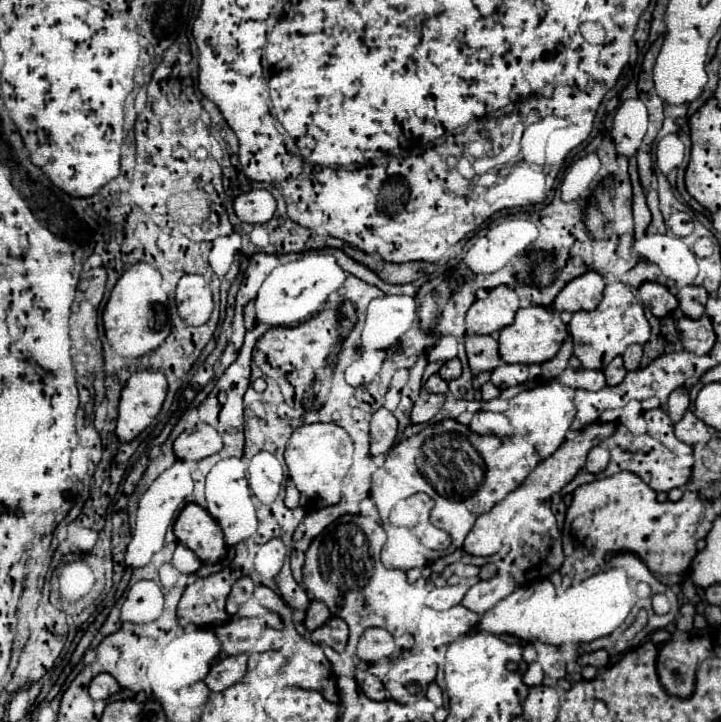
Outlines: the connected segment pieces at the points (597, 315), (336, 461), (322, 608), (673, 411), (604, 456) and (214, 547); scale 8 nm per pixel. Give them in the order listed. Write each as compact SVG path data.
M609 282L603 292L603 300L591 312L575 312L569 324L569 334L573 338L573 354L579 358L583 368L603 370L615 356L623 354L627 346L649 340L649 322L643 312L641 300L623 282Z
M305 424L289 438L285 462L297 490L301 492L301 508L305 512L315 512L341 500L341 482L353 464L353 442L337 424Z
M313 600L313 602L309 604L309 608L307 608L307 618L305 618L307 628L317 628L317 626L321 626L327 618L329 618L329 610L327 610L325 602Z
M679 386L679 388L675 388L671 394L669 394L669 414L671 414L671 418L673 420L679 420L683 414L685 414L685 410L689 408L689 390L685 388L685 386Z
M605 444L593 446L587 456L587 472L599 474L607 468L607 464L609 464L609 448Z
M189 502L181 510L175 522L175 534L203 562L215 562L225 554L227 540L223 528L203 506L195 502Z

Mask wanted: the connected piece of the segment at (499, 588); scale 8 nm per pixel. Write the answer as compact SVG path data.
M495 576L491 580L481 580L469 588L469 592L463 598L463 606L477 614L485 614L514 589L515 586L509 587L503 584L501 576Z

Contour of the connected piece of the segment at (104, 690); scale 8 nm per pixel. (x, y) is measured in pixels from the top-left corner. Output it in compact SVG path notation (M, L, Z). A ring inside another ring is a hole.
M97 674L93 680L91 680L91 684L89 684L89 694L91 694L91 698L93 700L99 700L99 698L107 698L109 694L113 694L113 692L117 692L117 682L115 682L115 678L111 676L111 674Z

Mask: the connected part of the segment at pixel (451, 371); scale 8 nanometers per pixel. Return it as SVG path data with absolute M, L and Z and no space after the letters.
M459 358L443 364L443 368L441 368L441 372L439 372L439 376L441 376L443 380L447 380L447 382L453 380L453 378L457 378L459 374L461 374L461 362L459 362Z

